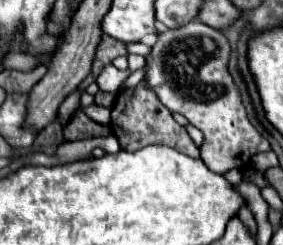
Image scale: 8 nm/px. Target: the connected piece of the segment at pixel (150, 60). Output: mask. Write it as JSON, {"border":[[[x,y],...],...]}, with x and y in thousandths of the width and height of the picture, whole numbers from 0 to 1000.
{"border":[[[693,82],[558,139],[558,171],[516,229],[509,302],[516,351],[551,376],[594,449],[643,465],[678,514],[714,531],[721,596],[707,604],[707,645],[763,710],[862,686],[869,645],[883,653],[919,620],[933,571],[869,482],[848,384],[806,302],[806,229],[813,188],[792,139]]]}

